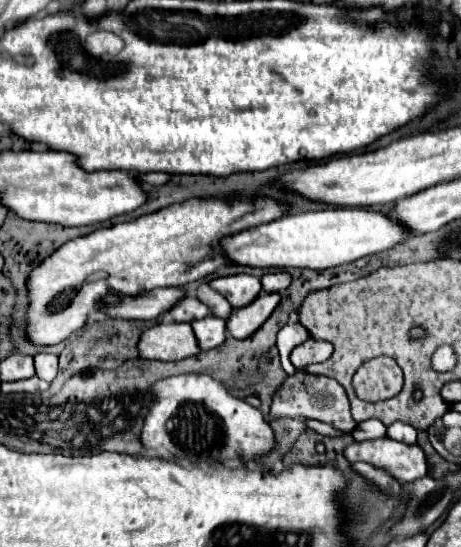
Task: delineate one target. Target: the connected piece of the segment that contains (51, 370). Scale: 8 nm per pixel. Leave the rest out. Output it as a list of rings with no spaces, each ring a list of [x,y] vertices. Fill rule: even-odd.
[[[37,354],[35,356],[35,374],[47,382],[53,382],[57,374],[57,356],[55,354]]]

